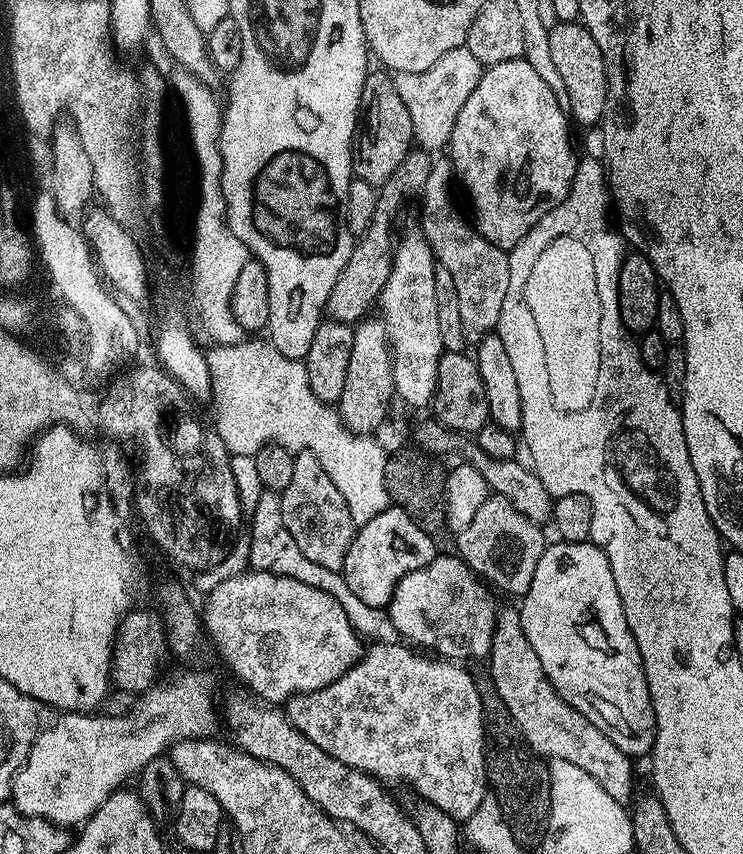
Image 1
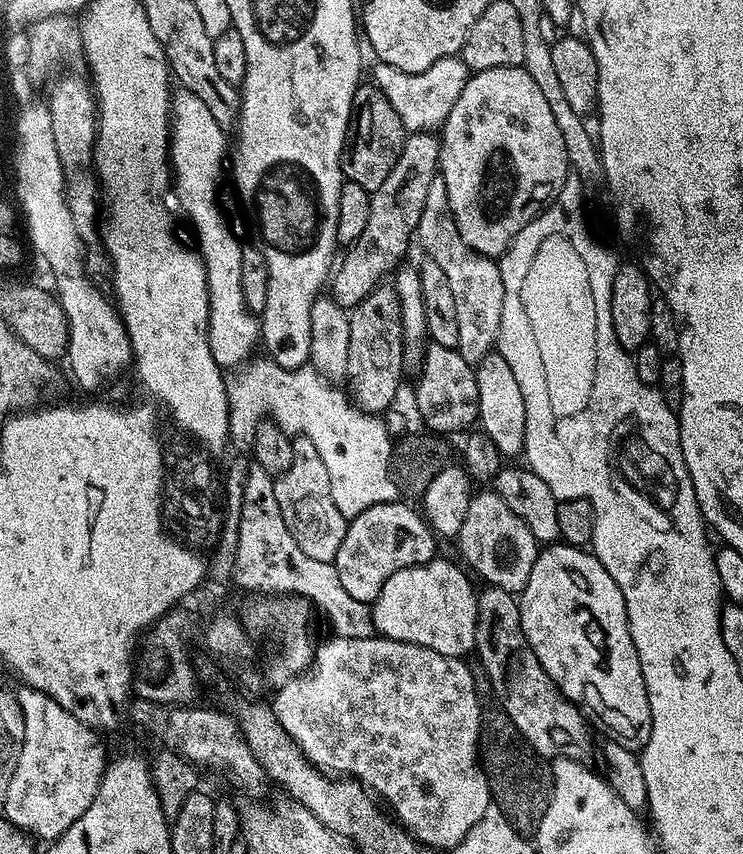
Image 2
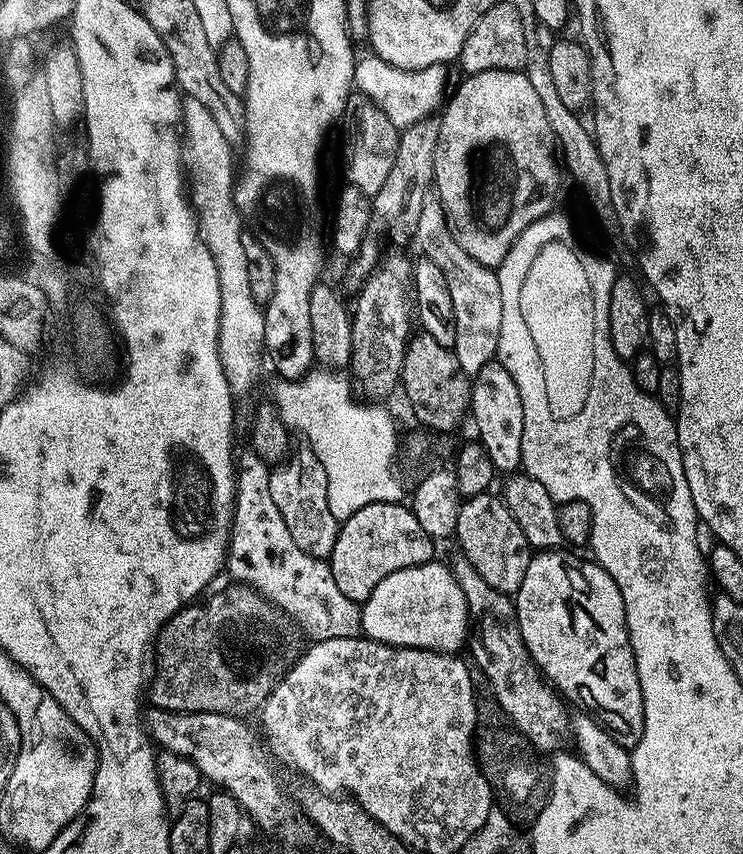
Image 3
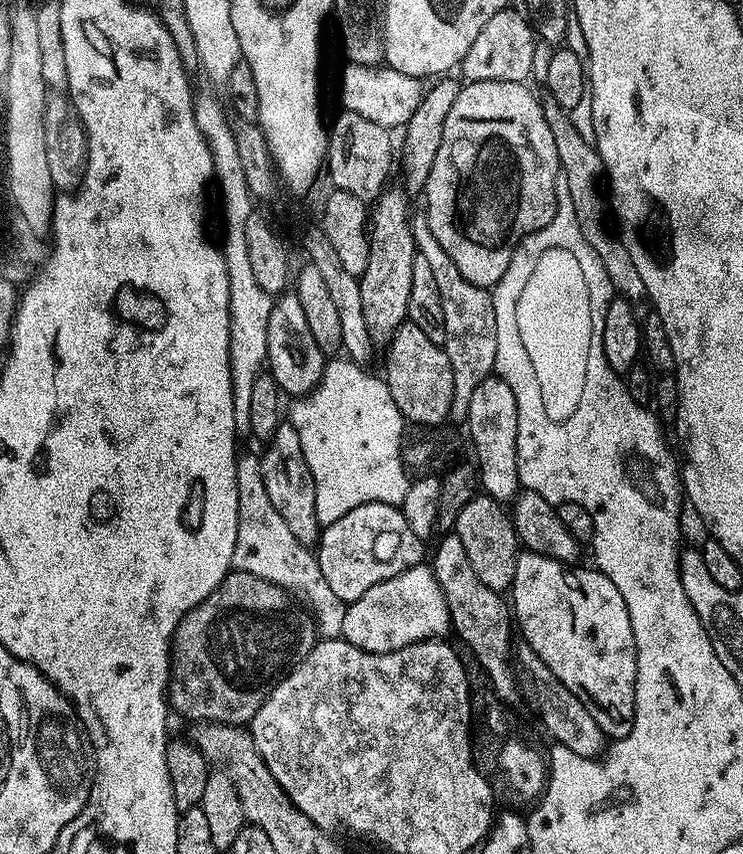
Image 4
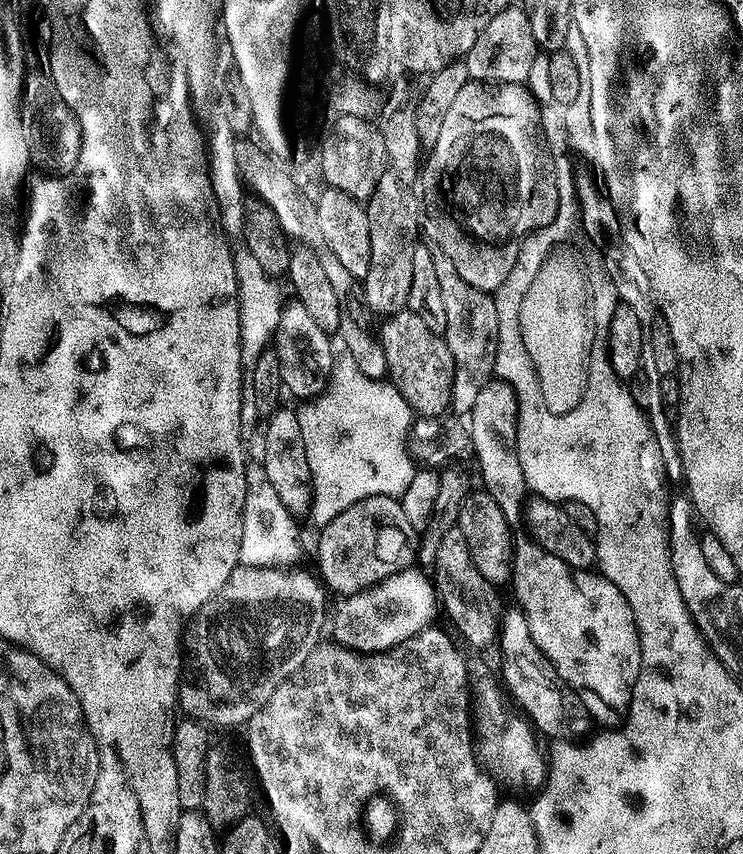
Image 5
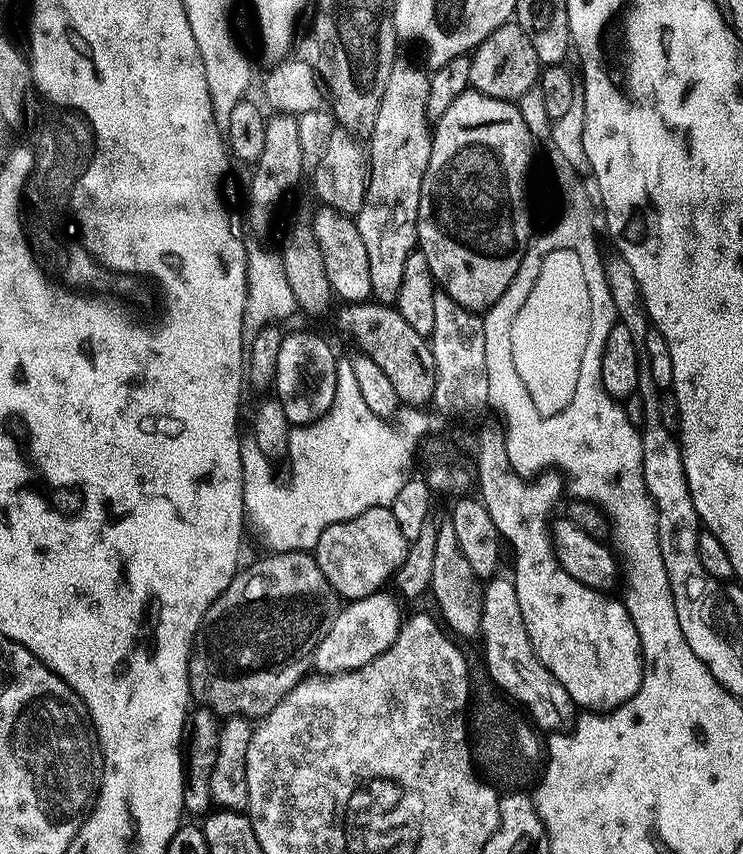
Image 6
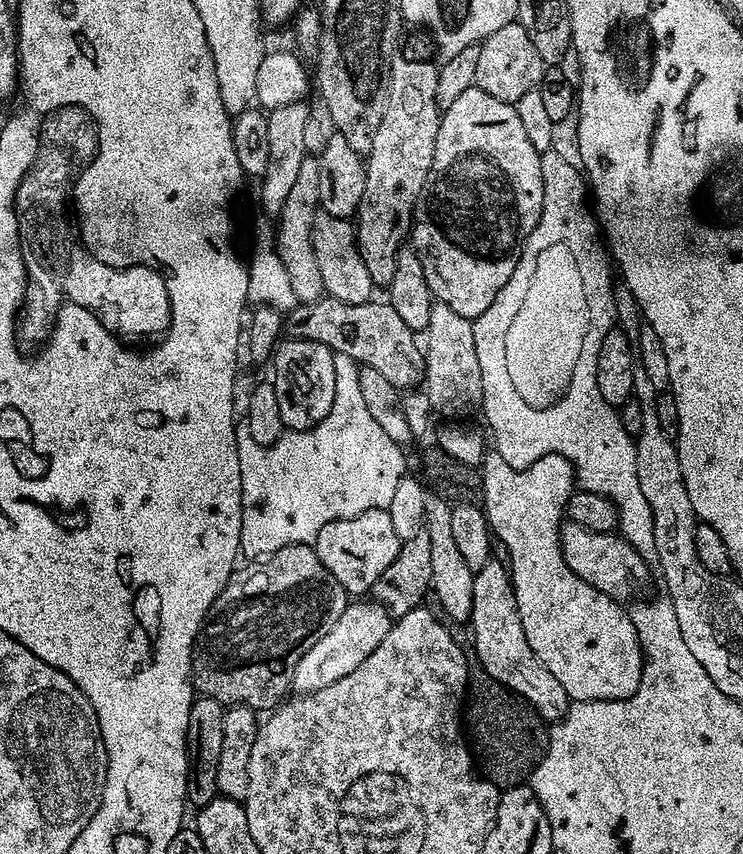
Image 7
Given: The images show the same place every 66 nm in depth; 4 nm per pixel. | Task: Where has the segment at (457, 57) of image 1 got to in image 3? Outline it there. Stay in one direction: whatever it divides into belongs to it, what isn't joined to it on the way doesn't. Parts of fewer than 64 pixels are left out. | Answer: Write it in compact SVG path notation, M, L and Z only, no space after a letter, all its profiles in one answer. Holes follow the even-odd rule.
M361 55L356 61L355 87L359 95L367 96L373 104L378 105L382 114L386 114L386 118L390 118L390 122L394 122L396 128L401 130L408 128L414 122L433 115L441 107L446 96L445 65L435 64L418 70L406 70L398 66L390 66L390 62L386 62L381 56L367 55L364 57Z

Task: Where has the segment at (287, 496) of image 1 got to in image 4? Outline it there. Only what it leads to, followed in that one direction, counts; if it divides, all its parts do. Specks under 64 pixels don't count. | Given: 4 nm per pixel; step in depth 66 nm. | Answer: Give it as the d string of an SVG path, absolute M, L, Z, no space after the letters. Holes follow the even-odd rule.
M282 422L276 427L275 434L272 439L267 441L265 452L262 452L261 472L262 478L265 479L266 491L270 494L270 499L278 512L282 514L286 525L290 526L290 531L297 538L298 542L305 546L312 546L320 539L322 526L316 517L316 483L310 474L310 466L304 457L304 451L300 445L298 438L298 430L294 430L294 426L290 422Z

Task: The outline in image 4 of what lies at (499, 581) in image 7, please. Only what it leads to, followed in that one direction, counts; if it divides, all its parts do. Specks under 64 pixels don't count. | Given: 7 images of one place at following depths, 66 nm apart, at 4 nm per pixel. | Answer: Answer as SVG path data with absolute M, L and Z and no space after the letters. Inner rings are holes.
M520 646L515 649L514 660L519 671L532 679L532 692L536 695L536 704L540 707L540 720L544 723L544 728L556 739L555 743L561 748L574 750L576 756L599 757L606 748L606 737L604 731L590 718L590 710L584 703L576 697L538 658L538 654L533 648Z

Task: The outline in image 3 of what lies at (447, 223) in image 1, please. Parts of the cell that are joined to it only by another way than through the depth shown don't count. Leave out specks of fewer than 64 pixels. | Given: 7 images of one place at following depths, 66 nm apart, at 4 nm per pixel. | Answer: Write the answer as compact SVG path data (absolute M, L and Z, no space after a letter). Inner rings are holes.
M429 194L422 202L422 214L418 218L414 244L424 251L421 252L423 259L434 262L434 266L442 270L442 278L446 278L454 316L455 336L452 349L464 374L473 376L482 366L495 359L498 334L501 333L502 290L498 286L495 271L474 262L466 254L466 250L462 250L454 242L446 226L440 200L434 194Z

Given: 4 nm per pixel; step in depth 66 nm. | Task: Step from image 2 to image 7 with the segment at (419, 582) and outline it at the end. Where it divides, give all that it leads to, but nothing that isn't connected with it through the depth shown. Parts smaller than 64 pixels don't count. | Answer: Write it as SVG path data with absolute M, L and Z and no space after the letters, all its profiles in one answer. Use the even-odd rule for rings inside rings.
M352 602L345 608L344 613L330 626L330 630L298 662L298 666L292 675L291 691L296 694L317 692L326 686L330 686L338 678L346 678L350 670L358 670L378 646L388 631L392 629L394 620L387 608L379 602L372 604L360 604L364 602Z

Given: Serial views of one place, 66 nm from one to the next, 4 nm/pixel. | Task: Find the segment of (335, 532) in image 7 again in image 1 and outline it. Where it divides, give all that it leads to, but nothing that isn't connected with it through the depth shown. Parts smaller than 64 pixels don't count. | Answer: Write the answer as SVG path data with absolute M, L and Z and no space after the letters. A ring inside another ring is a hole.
M389 506L378 514L378 518L370 518L370 522L359 525L355 529L350 546L346 550L346 562L342 569L346 585L368 606L387 609L389 602L392 601L394 590L406 574L414 570L422 570L430 561L436 559L438 553L432 537L421 530L410 517L398 507Z

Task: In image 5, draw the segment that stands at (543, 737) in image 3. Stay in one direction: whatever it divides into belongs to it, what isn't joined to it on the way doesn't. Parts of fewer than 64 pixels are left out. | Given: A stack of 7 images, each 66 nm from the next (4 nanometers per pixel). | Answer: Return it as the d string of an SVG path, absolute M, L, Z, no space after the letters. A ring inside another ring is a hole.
M457 527L450 534L442 537L438 546L438 558L434 565L434 587L442 605L442 612L452 619L454 627L460 631L459 639L469 644L469 649L484 650L488 643L495 641L502 615L501 605L496 605L497 589L478 572L471 561L470 550L467 549L465 535Z

